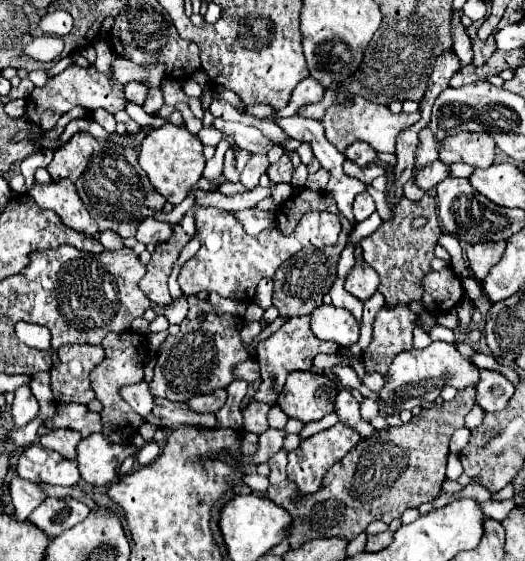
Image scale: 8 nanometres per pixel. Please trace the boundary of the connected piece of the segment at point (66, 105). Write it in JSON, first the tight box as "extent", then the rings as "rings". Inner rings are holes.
{"extent":[27,64,127,132],"rings":[[[71,64],[59,76],[49,78],[43,88],[35,88],[31,92],[31,96],[27,98],[27,118],[33,124],[37,124],[43,132],[49,132],[57,124],[57,120],[65,112],[69,112],[73,106],[83,106],[87,110],[103,108],[109,114],[115,114],[119,110],[125,110],[125,104],[127,104],[127,98],[125,98],[121,84],[117,84],[111,78],[107,78],[105,74],[97,72],[95,66],[81,68],[81,66]]]}

